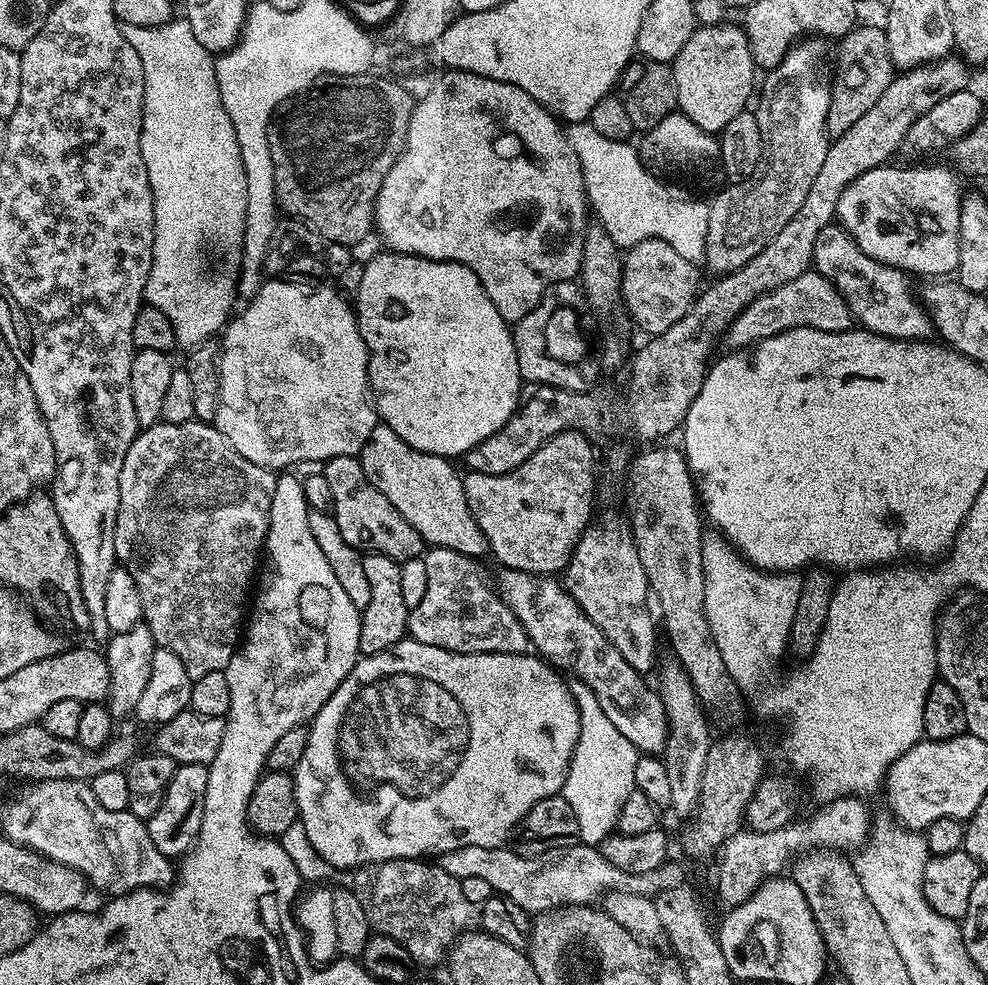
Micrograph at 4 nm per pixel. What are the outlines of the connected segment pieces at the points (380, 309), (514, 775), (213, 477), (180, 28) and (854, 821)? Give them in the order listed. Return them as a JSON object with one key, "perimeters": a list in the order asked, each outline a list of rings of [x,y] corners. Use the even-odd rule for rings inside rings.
{"perimeters":[[[[384,250],[381,256],[374,257],[365,266],[364,273],[360,276],[360,285],[356,288],[356,300],[354,299],[354,311],[362,338],[371,353],[368,357],[368,386],[374,397],[377,417],[386,426],[390,426],[390,430],[394,430],[394,434],[398,434],[402,442],[414,446],[414,450],[445,458],[463,457],[465,452],[478,446],[478,442],[490,438],[490,434],[498,431],[515,414],[522,400],[522,381],[518,370],[518,354],[512,341],[512,328],[509,321],[504,320],[502,314],[498,314],[494,302],[490,302],[474,270],[449,260],[427,260],[421,256],[407,256],[405,252]]],[[[405,638],[399,644],[394,645],[388,652],[379,652],[373,656],[366,656],[357,659],[356,665],[350,670],[350,674],[338,686],[338,690],[334,690],[334,694],[322,706],[322,710],[318,710],[318,714],[312,717],[310,727],[308,728],[308,741],[306,748],[302,754],[302,758],[297,762],[294,769],[292,781],[294,782],[294,794],[296,795],[296,810],[298,813],[298,821],[305,827],[306,835],[310,840],[314,850],[320,856],[321,861],[327,864],[332,870],[337,868],[348,868],[347,870],[355,870],[361,864],[377,864],[383,860],[415,860],[417,858],[439,858],[443,852],[450,850],[458,850],[462,846],[486,846],[487,848],[499,848],[505,843],[504,840],[523,820],[526,810],[530,810],[530,806],[534,806],[534,802],[542,802],[542,798],[547,796],[555,796],[563,789],[566,778],[568,777],[568,767],[572,761],[572,751],[578,742],[578,734],[580,733],[580,712],[576,709],[576,703],[572,697],[569,685],[564,685],[565,677],[549,661],[541,658],[536,654],[525,654],[522,652],[511,652],[510,654],[498,654],[497,652],[451,652],[450,650],[442,650],[438,646],[426,646],[422,642]]],[[[190,419],[181,424],[165,424],[157,422],[149,428],[137,431],[132,440],[130,450],[126,450],[126,458],[122,462],[122,474],[118,474],[118,514],[114,526],[114,550],[117,561],[128,569],[134,582],[138,586],[138,594],[142,598],[143,623],[147,624],[152,639],[157,648],[165,648],[178,658],[186,666],[186,674],[192,680],[202,678],[202,674],[211,672],[223,672],[228,667],[230,658],[236,653],[238,641],[242,636],[242,625],[246,620],[246,605],[250,600],[248,587],[253,587],[254,577],[258,572],[256,559],[261,559],[262,549],[268,538],[268,515],[270,514],[270,502],[276,489],[276,476],[273,469],[263,468],[238,454],[230,446],[228,439],[211,423],[198,419]]],[[[174,18],[169,24],[162,26],[123,25],[124,37],[138,58],[142,58],[144,71],[144,121],[142,122],[142,162],[146,162],[146,174],[150,178],[150,190],[154,194],[154,246],[152,247],[152,265],[144,287],[144,304],[149,308],[157,308],[166,316],[176,335],[177,345],[191,350],[205,340],[213,339],[227,325],[232,303],[238,300],[238,281],[242,267],[242,249],[244,247],[244,227],[246,226],[246,174],[242,166],[242,154],[238,150],[238,138],[234,138],[234,126],[230,122],[230,114],[226,114],[226,106],[222,106],[222,94],[218,90],[216,62],[213,53],[208,52],[198,38],[194,38],[194,30],[190,30],[188,21]],[[224,256],[220,265],[215,268],[216,260],[212,257]]],[[[841,796],[839,800],[827,801],[823,806],[817,807],[820,809],[809,820],[797,819],[773,832],[735,832],[729,840],[724,841],[714,860],[719,903],[724,903],[724,906],[741,904],[761,880],[767,876],[781,875],[793,863],[794,858],[809,850],[859,849],[870,835],[868,808],[860,800],[863,799]]]]}

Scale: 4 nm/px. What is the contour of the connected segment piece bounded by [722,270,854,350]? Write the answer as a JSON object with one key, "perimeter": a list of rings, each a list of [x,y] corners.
{"perimeter":[[[809,270],[803,272],[798,278],[794,278],[794,282],[786,282],[773,292],[762,294],[757,300],[750,302],[750,306],[743,308],[740,315],[729,323],[722,337],[722,344],[724,343],[728,350],[748,347],[751,349],[761,340],[791,328],[846,332],[853,327],[853,324],[852,311],[846,306],[836,287],[819,272]]]}

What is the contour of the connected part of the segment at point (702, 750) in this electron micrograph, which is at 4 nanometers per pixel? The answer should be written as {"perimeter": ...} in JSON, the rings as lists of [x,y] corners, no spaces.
{"perimeter":[[[674,658],[669,659],[669,662],[662,668],[658,691],[668,722],[668,738],[664,745],[662,759],[666,766],[666,774],[669,775],[670,808],[686,820],[695,813],[697,802],[700,800],[701,774],[705,768],[706,754],[709,752],[712,734],[708,730],[707,715],[701,708],[695,688]]]}

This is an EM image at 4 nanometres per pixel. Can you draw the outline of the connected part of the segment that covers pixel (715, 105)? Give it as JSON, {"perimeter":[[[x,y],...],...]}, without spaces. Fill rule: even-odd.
{"perimeter":[[[721,22],[697,27],[696,32],[690,38],[690,42],[686,42],[686,46],[682,46],[682,50],[670,64],[674,86],[676,87],[677,109],[683,112],[686,118],[690,118],[690,122],[694,122],[694,126],[713,134],[718,134],[723,130],[726,122],[730,122],[730,118],[734,118],[734,114],[745,111],[749,107],[748,99],[751,96],[753,99],[754,96],[752,79],[758,75],[757,69],[752,63],[748,36],[743,27],[739,23],[728,23]]]}

